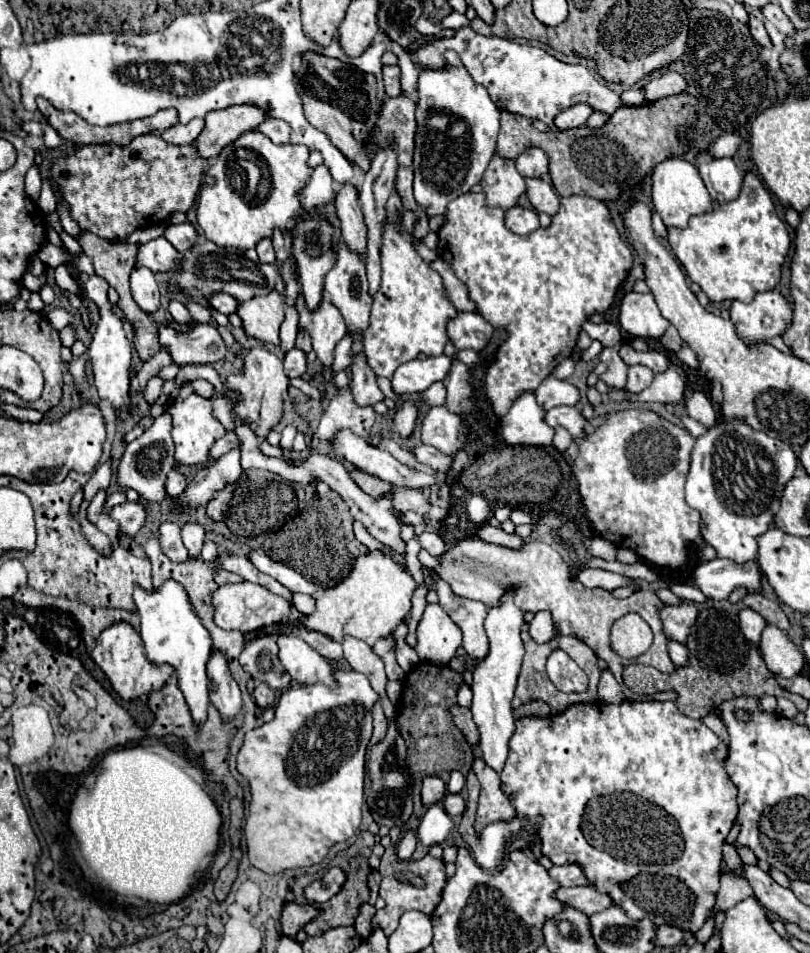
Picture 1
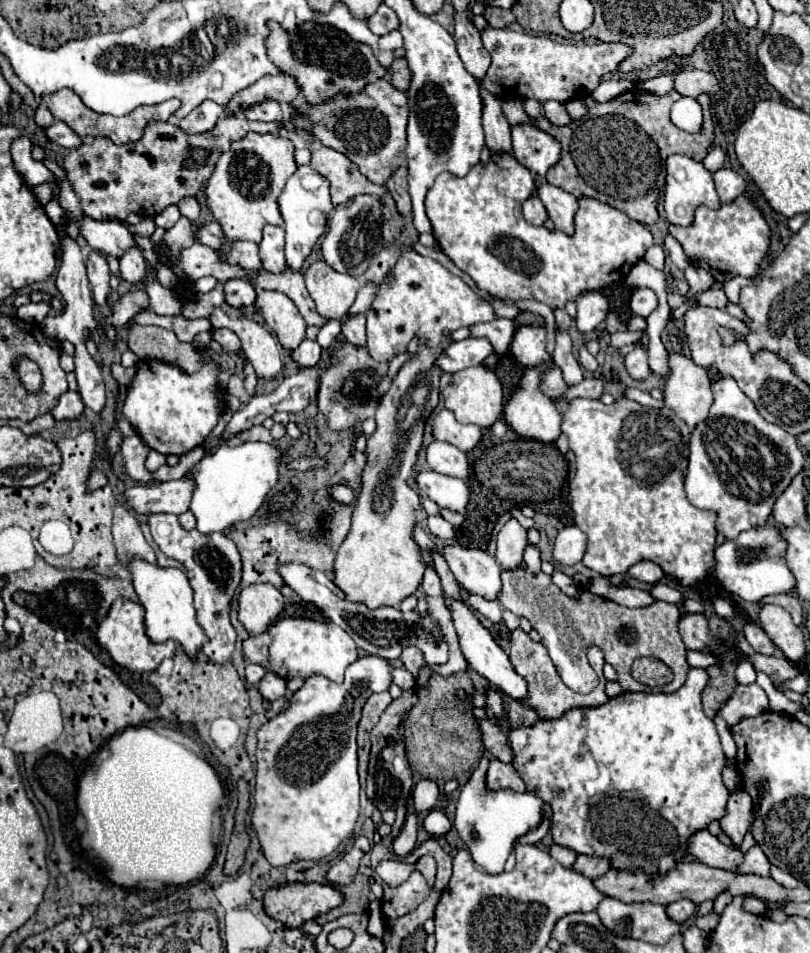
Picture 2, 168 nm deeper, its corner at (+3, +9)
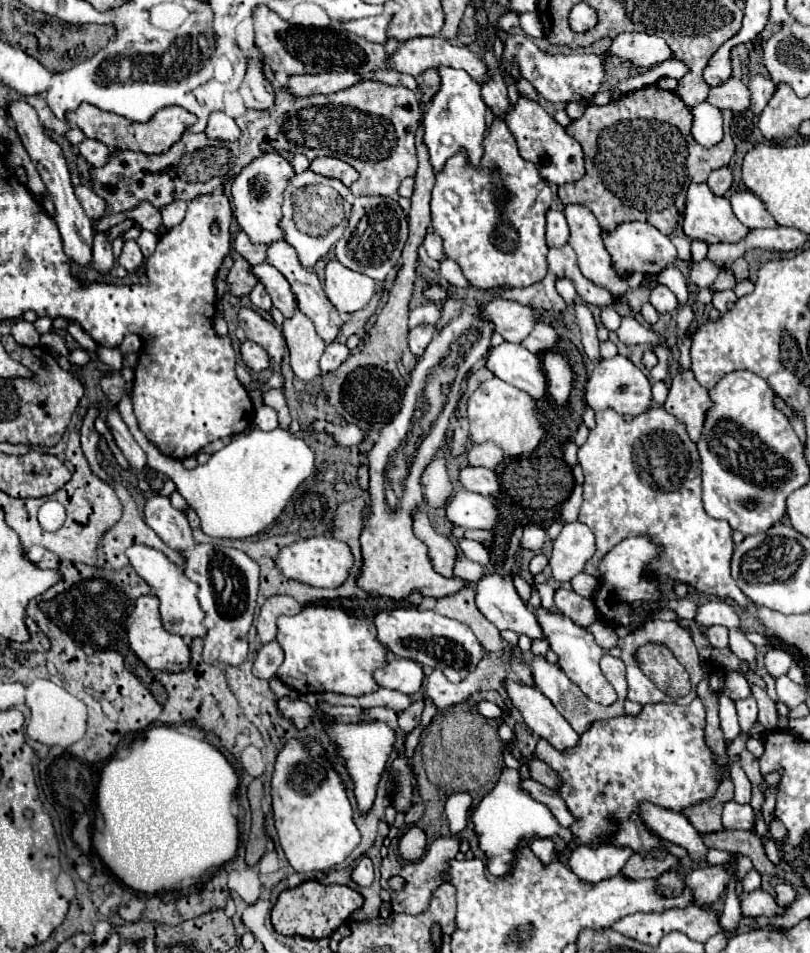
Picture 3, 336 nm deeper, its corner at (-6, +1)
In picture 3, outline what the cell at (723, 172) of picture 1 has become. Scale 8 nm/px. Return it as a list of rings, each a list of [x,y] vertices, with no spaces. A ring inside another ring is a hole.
[[[737,189],[731,195],[731,207],[733,207],[733,213],[737,215],[737,219],[749,229],[753,229],[753,227],[765,229],[765,227],[777,225],[777,221],[765,209],[763,201],[749,189]]]

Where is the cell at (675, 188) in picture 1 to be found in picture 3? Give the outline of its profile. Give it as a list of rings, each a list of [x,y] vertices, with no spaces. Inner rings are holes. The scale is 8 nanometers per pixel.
[[[691,183],[687,189],[683,231],[689,239],[699,239],[699,241],[705,241],[711,245],[711,243],[737,243],[741,237],[745,237],[747,227],[737,221],[727,197],[715,195],[707,183]]]

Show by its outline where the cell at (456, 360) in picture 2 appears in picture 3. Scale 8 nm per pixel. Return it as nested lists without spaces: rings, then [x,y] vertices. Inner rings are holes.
[[[505,341],[491,347],[485,357],[485,367],[495,377],[515,385],[535,399],[543,399],[547,395],[547,379],[539,357],[521,345]]]

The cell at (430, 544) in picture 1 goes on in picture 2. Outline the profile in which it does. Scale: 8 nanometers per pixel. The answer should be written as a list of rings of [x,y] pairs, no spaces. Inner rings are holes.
[[[448,545],[442,553],[454,577],[470,595],[480,595],[486,601],[498,599],[502,569],[492,555],[480,549],[464,549],[460,545]]]

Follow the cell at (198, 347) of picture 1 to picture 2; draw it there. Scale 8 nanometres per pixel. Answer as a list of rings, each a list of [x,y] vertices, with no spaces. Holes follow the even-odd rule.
[[[214,329],[214,339],[222,345],[224,351],[228,351],[230,355],[240,355],[242,353],[242,345],[240,339],[236,337],[234,331],[230,329]]]

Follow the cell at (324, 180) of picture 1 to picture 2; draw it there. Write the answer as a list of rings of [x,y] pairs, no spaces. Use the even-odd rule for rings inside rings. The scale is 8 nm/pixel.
[[[302,165],[296,169],[296,173],[286,181],[284,191],[278,197],[278,207],[284,217],[284,229],[286,229],[286,259],[288,267],[298,271],[304,263],[304,259],[310,255],[314,243],[320,239],[320,235],[326,231],[326,223],[334,211],[334,205],[330,201],[330,185],[328,179],[316,173],[310,165]]]

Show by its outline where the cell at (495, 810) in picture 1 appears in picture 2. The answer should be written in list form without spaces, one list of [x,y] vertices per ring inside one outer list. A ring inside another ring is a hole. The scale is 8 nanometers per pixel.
[[[492,759],[490,769],[488,769],[488,789],[502,789],[502,787],[510,787],[518,793],[526,791],[522,777],[516,773],[516,769],[510,763]]]

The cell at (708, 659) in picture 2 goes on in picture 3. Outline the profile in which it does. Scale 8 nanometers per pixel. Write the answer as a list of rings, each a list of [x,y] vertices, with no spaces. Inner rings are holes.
[[[733,671],[733,673],[727,673],[727,677],[725,677],[725,689],[723,689],[723,693],[727,697],[731,697],[733,701],[737,701],[737,699],[749,697],[751,695],[751,689],[749,689],[747,679],[741,673],[735,673]]]

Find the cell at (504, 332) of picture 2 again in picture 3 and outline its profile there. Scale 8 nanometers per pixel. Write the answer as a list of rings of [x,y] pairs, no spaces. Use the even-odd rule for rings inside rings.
[[[537,323],[533,327],[533,331],[527,335],[527,339],[521,341],[521,345],[537,355],[537,353],[543,353],[545,349],[553,349],[557,339],[559,337],[557,337],[555,329],[549,323]]]

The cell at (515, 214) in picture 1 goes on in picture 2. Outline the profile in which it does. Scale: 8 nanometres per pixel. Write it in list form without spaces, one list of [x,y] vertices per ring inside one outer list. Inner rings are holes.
[[[532,195],[530,199],[524,201],[524,219],[536,227],[544,225],[544,221],[548,219],[544,203],[538,199],[538,195]]]

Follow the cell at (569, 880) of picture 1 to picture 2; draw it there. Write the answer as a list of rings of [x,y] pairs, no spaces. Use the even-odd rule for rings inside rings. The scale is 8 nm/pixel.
[[[580,855],[578,861],[574,863],[574,869],[586,877],[602,877],[606,871],[610,871],[610,861],[606,857],[590,857],[590,855]]]

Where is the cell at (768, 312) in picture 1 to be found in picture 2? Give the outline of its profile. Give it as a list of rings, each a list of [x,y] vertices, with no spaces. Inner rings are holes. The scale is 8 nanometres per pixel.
[[[734,277],[734,279],[726,281],[726,283],[722,283],[722,291],[726,293],[726,297],[728,297],[732,303],[738,303],[738,293],[740,293],[742,285],[752,285],[752,279]]]

